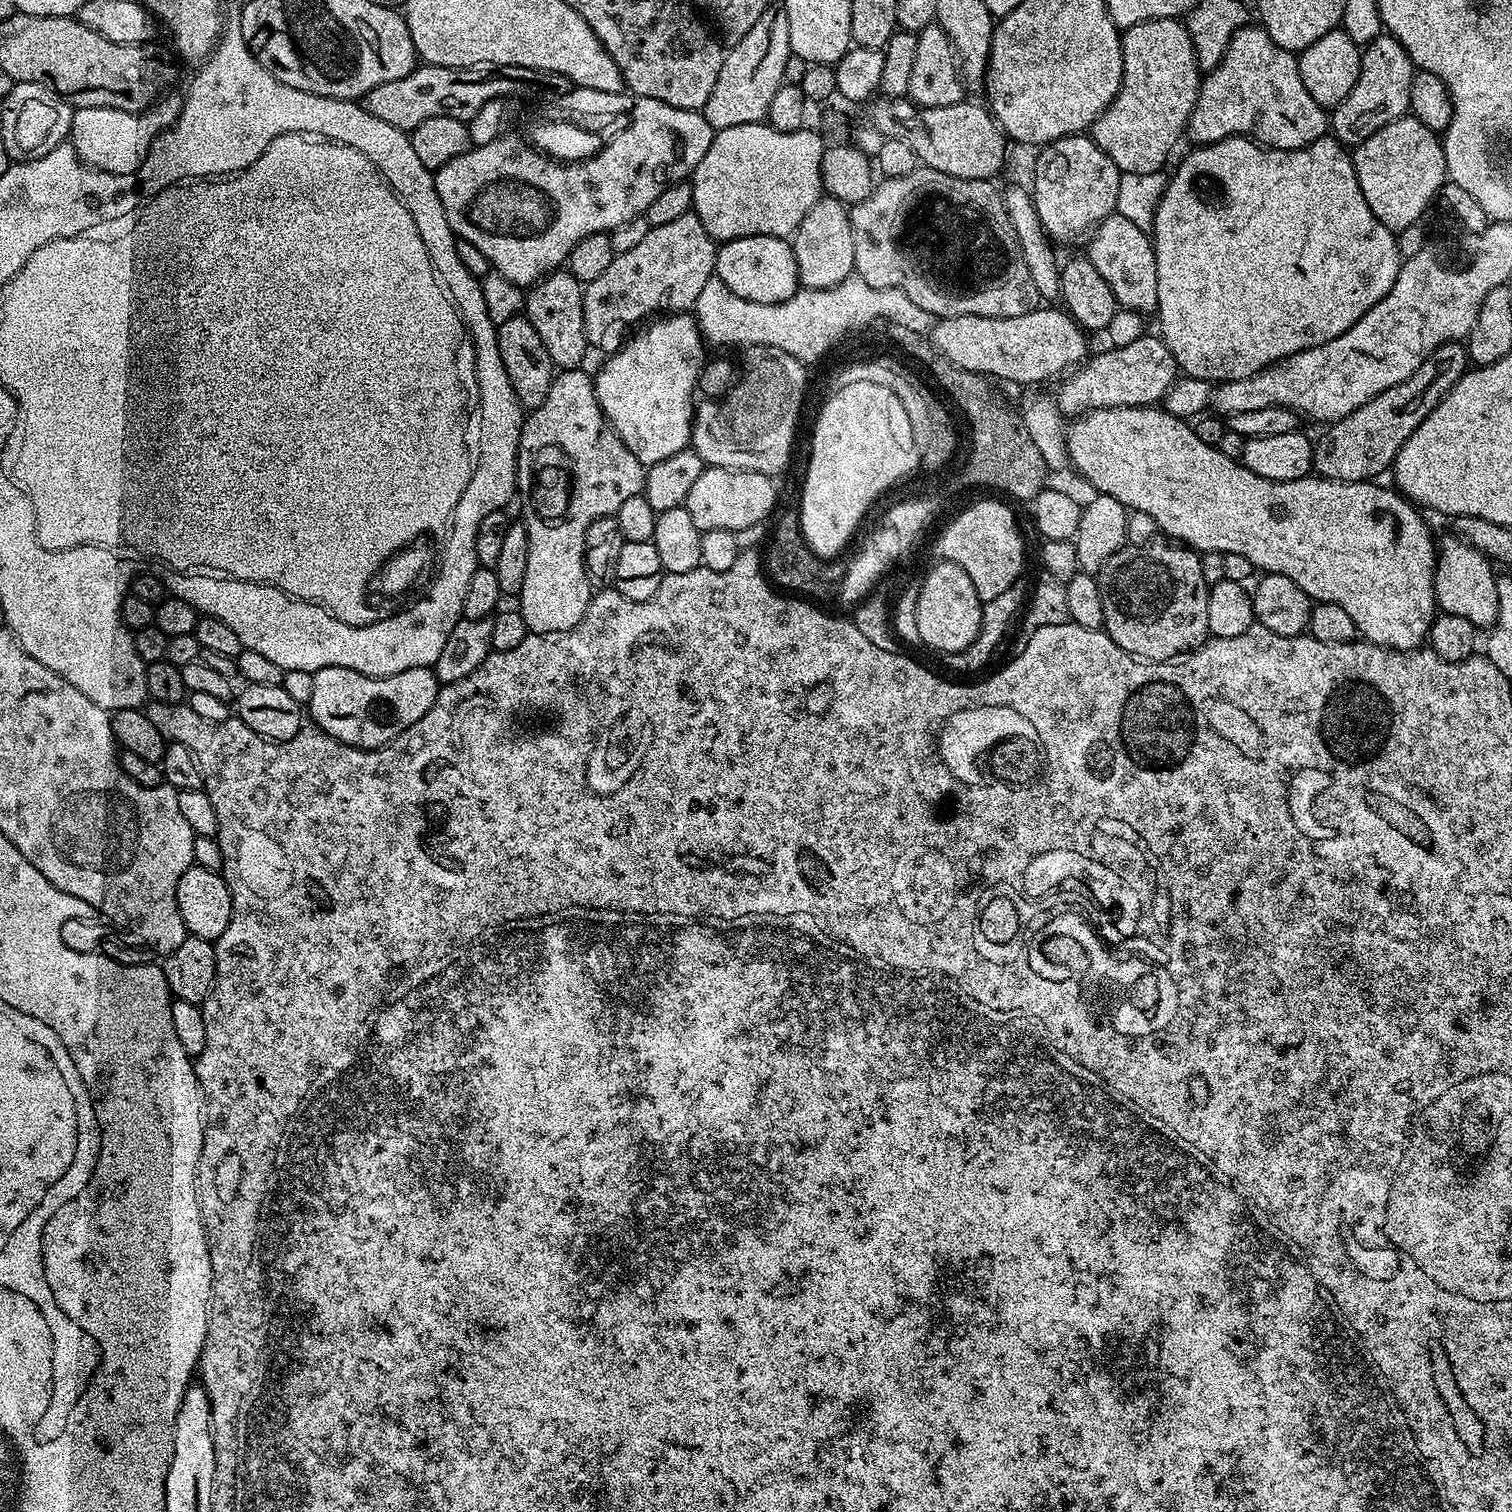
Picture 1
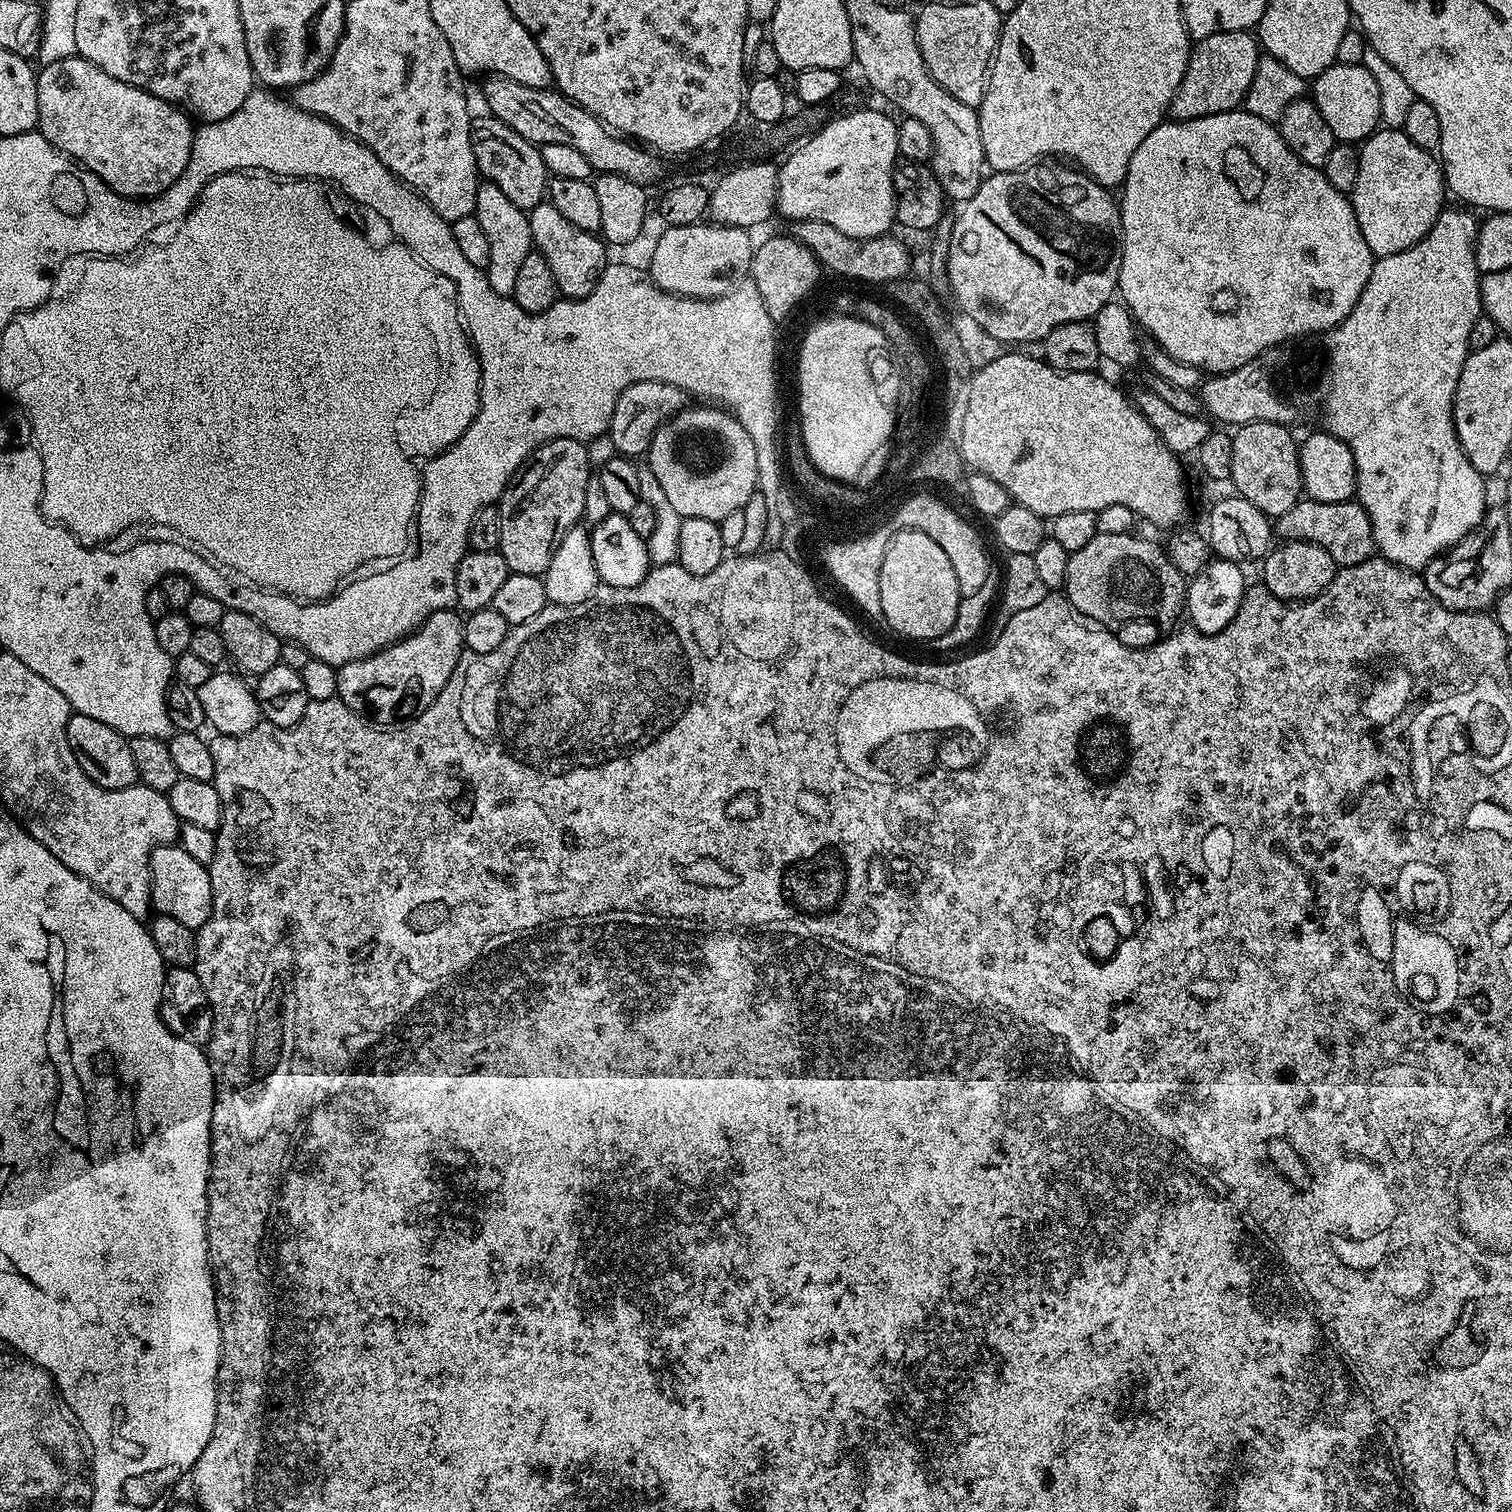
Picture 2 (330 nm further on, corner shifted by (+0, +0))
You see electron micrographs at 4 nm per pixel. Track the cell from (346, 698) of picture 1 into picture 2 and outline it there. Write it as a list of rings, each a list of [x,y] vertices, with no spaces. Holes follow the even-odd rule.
[[[451,608],[438,610],[430,614],[424,625],[411,636],[405,636],[396,644],[389,644],[372,656],[339,665],[336,696],[350,710],[380,722],[391,721],[388,720],[391,716],[411,718],[438,698],[464,651],[461,613]]]

